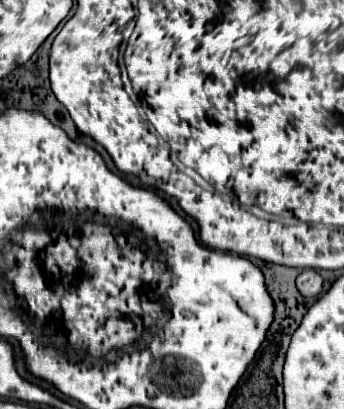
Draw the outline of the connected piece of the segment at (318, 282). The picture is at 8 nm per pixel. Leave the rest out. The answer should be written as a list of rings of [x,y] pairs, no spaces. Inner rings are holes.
[[[303,270],[297,276],[297,290],[303,296],[317,296],[323,288],[323,278],[315,270]]]

